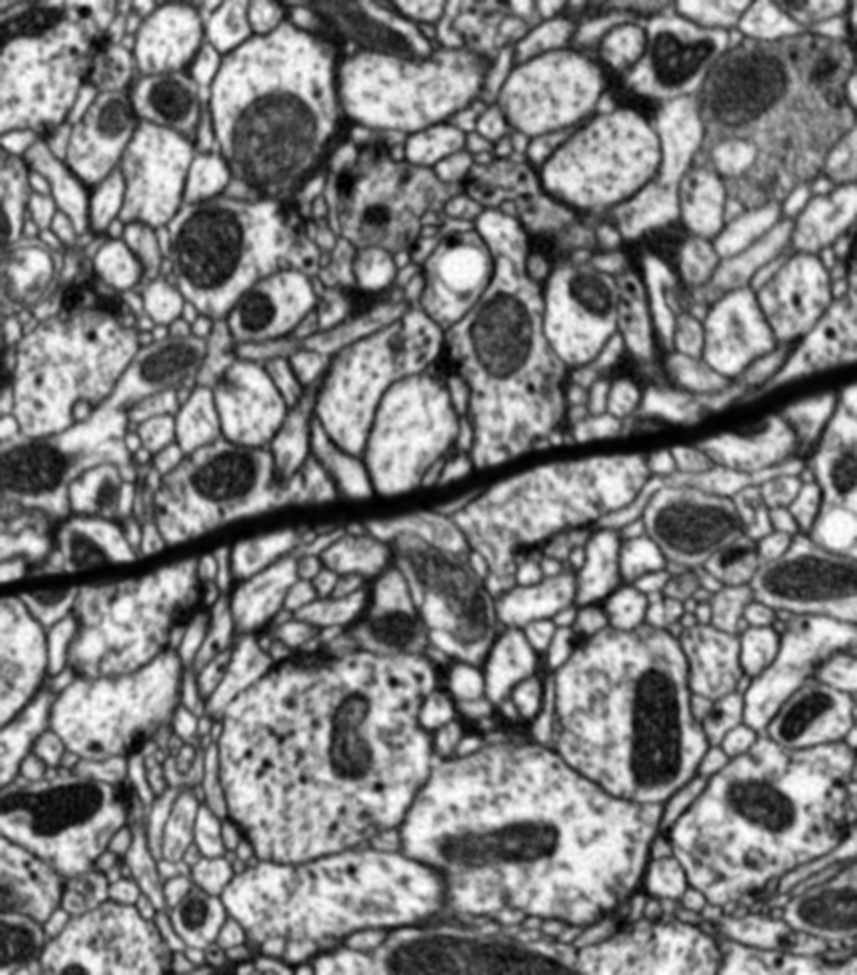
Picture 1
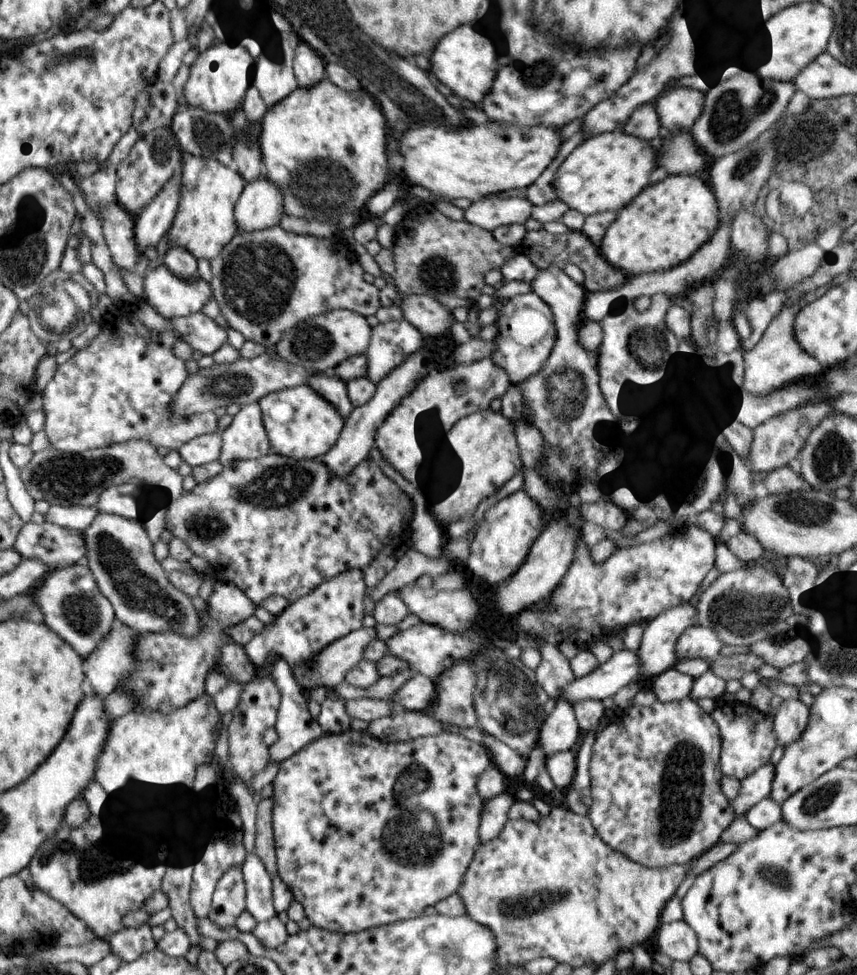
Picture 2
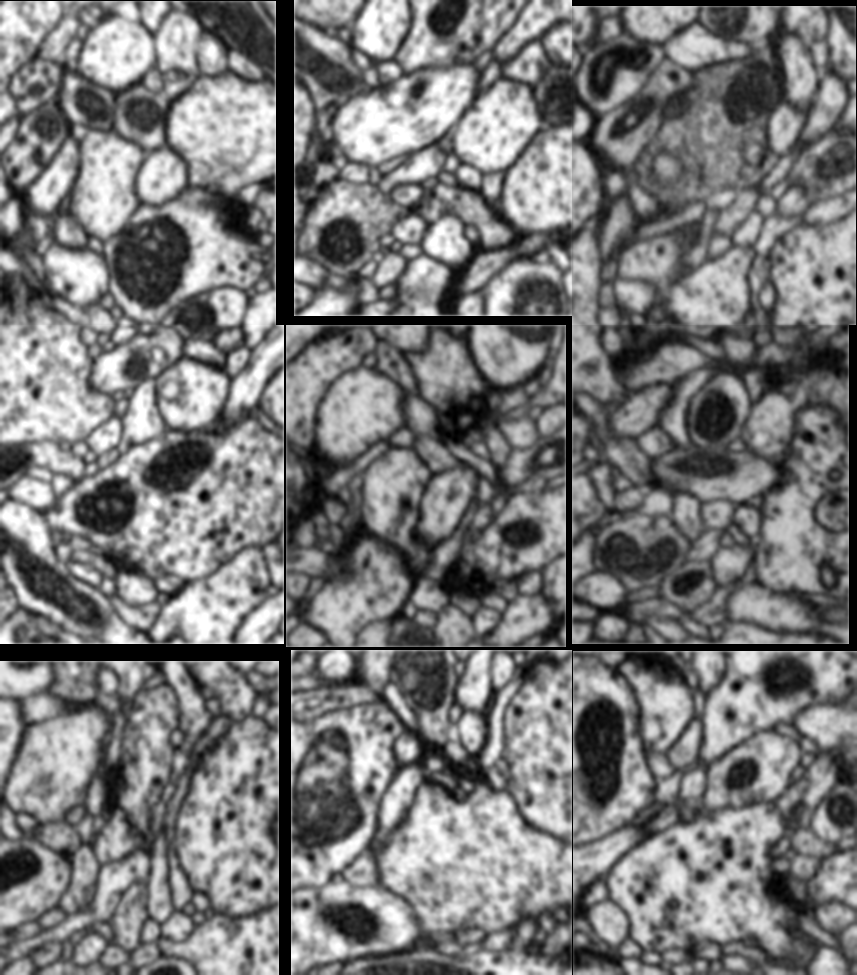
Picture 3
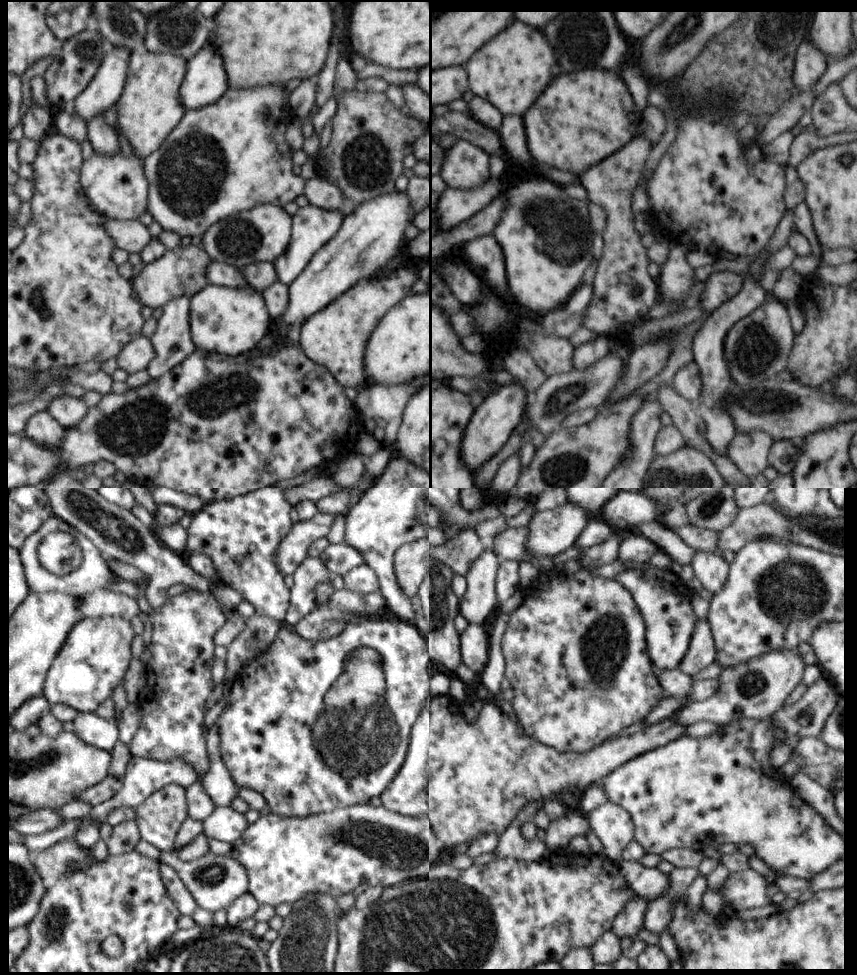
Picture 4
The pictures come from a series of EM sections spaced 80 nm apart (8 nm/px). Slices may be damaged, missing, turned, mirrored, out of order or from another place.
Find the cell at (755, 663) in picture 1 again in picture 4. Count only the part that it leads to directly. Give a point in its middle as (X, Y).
(712, 571)

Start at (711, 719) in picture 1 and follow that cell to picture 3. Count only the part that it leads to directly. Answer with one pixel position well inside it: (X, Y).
(687, 748)

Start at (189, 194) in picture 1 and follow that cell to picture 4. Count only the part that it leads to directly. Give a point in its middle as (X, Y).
(205, 81)

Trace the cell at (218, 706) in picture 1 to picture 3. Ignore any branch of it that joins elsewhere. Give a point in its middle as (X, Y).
(194, 721)

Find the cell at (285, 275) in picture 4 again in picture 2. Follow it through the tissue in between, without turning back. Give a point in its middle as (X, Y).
(392, 342)

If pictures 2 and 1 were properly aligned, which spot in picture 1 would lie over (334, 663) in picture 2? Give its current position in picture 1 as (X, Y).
(277, 588)

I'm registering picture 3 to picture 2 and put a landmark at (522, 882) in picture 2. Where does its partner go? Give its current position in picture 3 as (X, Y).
(435, 852)

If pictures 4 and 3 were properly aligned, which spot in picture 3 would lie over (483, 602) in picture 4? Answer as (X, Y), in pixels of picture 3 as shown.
(477, 686)

